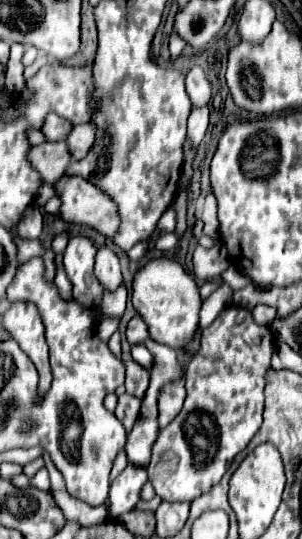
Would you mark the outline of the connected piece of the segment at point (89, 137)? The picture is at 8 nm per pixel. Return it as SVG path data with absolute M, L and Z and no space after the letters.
M81 123L81 125L75 125L73 127L73 133L69 133L67 137L67 145L69 145L69 151L73 153L73 159L83 159L93 143L95 143L95 131L97 127L93 123Z

